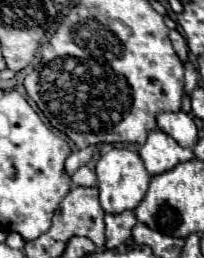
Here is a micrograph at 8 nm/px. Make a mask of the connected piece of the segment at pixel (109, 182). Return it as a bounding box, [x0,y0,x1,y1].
[96,147,150,213]

